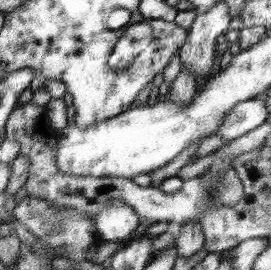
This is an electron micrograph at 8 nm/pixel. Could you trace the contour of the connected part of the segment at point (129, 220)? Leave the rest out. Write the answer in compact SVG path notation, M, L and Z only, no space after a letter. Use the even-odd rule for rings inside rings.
M124 201L106 203L95 217L96 233L106 241L132 241L130 235L138 225L139 215Z

